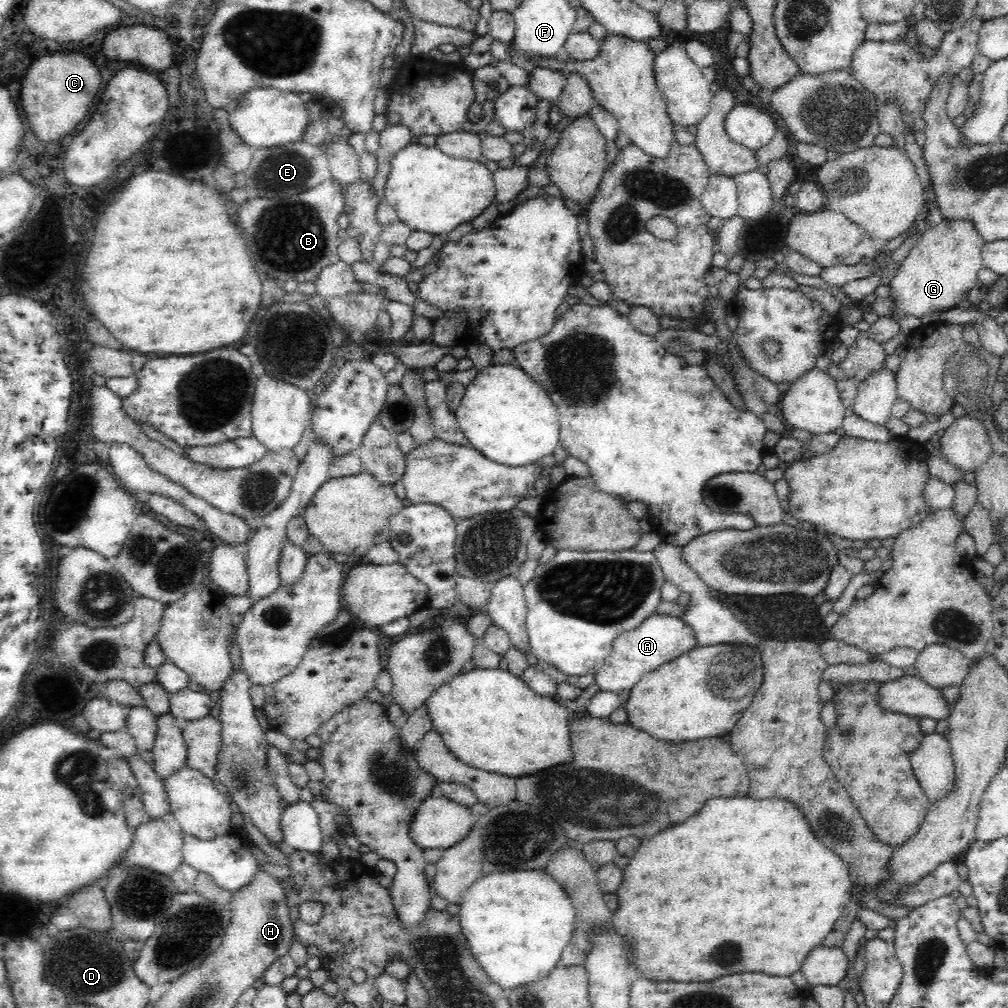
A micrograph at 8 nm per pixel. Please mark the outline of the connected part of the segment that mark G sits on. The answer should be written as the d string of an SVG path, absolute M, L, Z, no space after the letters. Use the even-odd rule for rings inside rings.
M968 219L944 220L935 227L926 228L890 278L888 298L893 301L893 310L887 317L897 321L911 315L922 319L926 315L964 307L969 293L977 286L978 271L983 268L981 250L984 245L980 233Z

